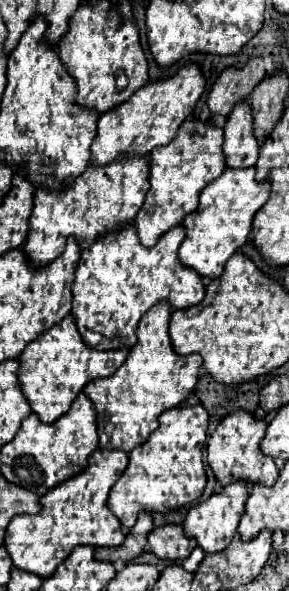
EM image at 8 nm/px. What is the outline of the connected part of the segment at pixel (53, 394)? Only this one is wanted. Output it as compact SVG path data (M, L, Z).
M68 314L60 324L54 324L52 328L44 330L36 340L32 340L20 354L18 374L22 382L22 392L28 398L32 412L38 412L40 420L50 424L72 406L76 396L90 380L112 376L126 362L128 352L130 352L128 348L116 350L90 348L82 340L74 324L74 316Z

